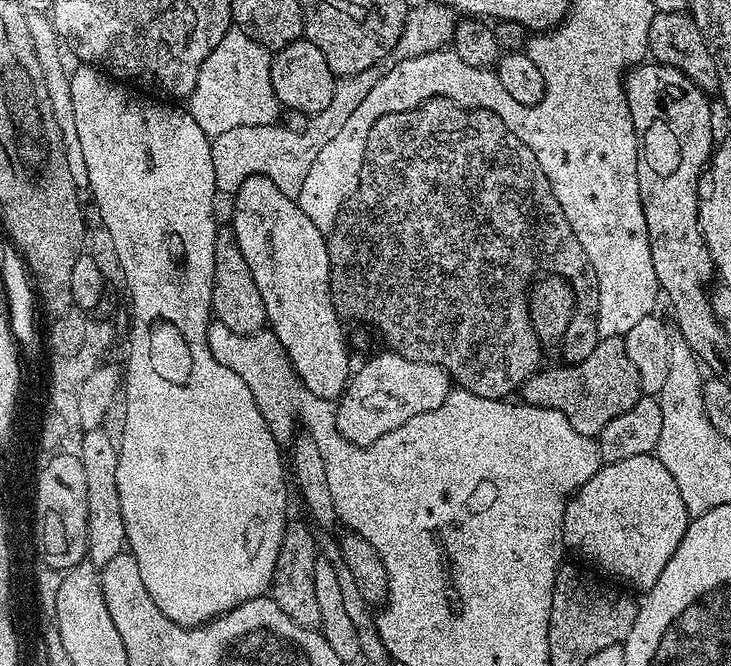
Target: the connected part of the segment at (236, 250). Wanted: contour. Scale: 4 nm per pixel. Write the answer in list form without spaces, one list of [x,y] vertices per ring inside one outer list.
[[[220,226],[214,238],[214,282],[212,283],[212,311],[215,323],[234,330],[239,336],[252,336],[256,332],[265,331],[268,319],[266,306],[262,306],[262,294],[258,294],[258,285],[254,282],[254,274],[250,274],[250,266],[246,266],[246,257],[238,246],[238,238],[231,226]]]

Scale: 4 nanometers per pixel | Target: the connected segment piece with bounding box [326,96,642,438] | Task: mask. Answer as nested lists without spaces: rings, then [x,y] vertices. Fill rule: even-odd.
[[[435,96],[422,101],[417,108],[386,114],[374,122],[366,138],[360,184],[354,194],[350,194],[344,201],[334,222],[334,230],[326,236],[330,258],[331,300],[337,315],[344,320],[350,314],[400,314],[400,320],[408,318],[408,314],[418,314],[418,324],[420,328],[430,330],[432,344],[400,344],[397,353],[399,356],[416,356],[416,362],[440,364],[459,387],[465,388],[470,394],[478,394],[478,398],[502,400],[511,397],[511,392],[525,383],[523,403],[558,410],[566,422],[578,430],[578,434],[596,438],[606,422],[618,418],[618,414],[626,414],[626,410],[630,410],[630,406],[640,400],[642,393],[638,370],[634,370],[634,362],[630,362],[626,354],[623,336],[600,337],[598,334],[598,273],[592,269],[592,263],[589,263],[590,253],[580,240],[573,237],[573,230],[569,229],[569,223],[561,216],[560,208],[557,208],[552,193],[548,191],[548,184],[545,184],[544,176],[528,148],[514,139],[501,121],[498,114],[485,108],[463,108],[452,100]],[[535,263],[541,265],[540,270],[536,270]],[[510,264],[528,264],[530,268],[530,272],[524,276],[524,296],[520,296],[520,276],[516,276],[516,272],[510,272]],[[556,340],[564,345],[564,356],[572,364],[565,368],[544,368],[541,372],[536,372],[536,367],[540,364],[540,350],[554,347]]]

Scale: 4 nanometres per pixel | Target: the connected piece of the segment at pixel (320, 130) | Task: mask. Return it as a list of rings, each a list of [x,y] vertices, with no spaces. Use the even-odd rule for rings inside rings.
[[[375,64],[353,76],[339,77],[334,98],[330,98],[330,106],[315,113],[304,132],[295,132],[287,126],[274,123],[266,126],[237,126],[235,130],[226,130],[226,134],[211,137],[217,193],[235,194],[246,178],[265,176],[274,182],[274,186],[278,186],[278,190],[282,190],[282,194],[299,197],[302,181],[306,179],[310,166],[314,166],[314,158],[318,158],[322,146],[326,146],[330,138],[338,135],[338,130],[342,130],[343,124],[350,119],[350,114],[354,114],[354,109],[362,103],[362,98],[370,94],[370,89],[384,74],[385,69],[380,64]]]

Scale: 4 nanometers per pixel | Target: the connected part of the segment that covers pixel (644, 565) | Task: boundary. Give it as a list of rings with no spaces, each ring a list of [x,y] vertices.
[[[655,454],[622,458],[622,462],[600,467],[568,500],[564,543],[600,571],[621,580],[621,585],[647,590],[662,578],[666,562],[686,534],[689,519],[678,485]]]

